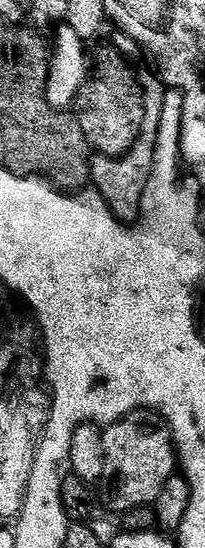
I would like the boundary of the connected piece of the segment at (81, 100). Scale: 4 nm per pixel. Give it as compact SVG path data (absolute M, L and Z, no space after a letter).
M101 50L93 58L88 78L74 96L72 117L77 123L85 145L94 155L120 158L134 145L135 115L139 110L139 86L129 66L113 50Z

